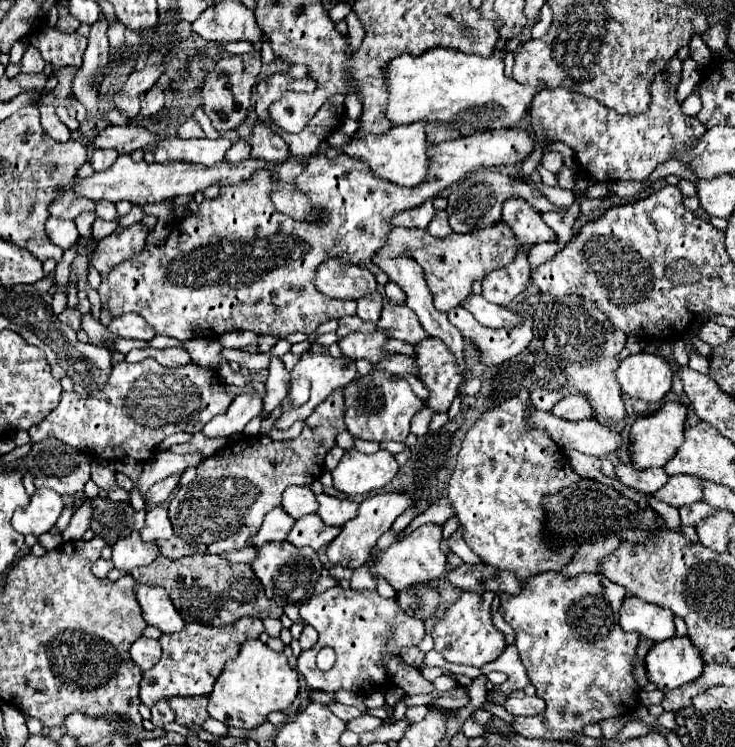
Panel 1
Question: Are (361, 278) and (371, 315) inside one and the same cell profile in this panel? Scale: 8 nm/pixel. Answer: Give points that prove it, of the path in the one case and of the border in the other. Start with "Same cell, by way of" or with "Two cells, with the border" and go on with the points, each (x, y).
Two cells, with the border (357, 300), (361, 299), (361, 297), (367, 296), (368, 294), (378, 292)

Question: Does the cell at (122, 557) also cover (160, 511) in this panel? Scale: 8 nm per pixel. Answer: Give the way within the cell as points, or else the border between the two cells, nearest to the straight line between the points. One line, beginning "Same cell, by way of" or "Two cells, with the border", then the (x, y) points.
Two cells, with the border (140, 532), (143, 541), (157, 542)

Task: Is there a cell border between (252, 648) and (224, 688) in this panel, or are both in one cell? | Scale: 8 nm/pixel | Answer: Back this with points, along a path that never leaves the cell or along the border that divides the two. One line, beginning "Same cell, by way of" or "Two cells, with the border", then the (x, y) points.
Same cell, by way of (238, 669)

